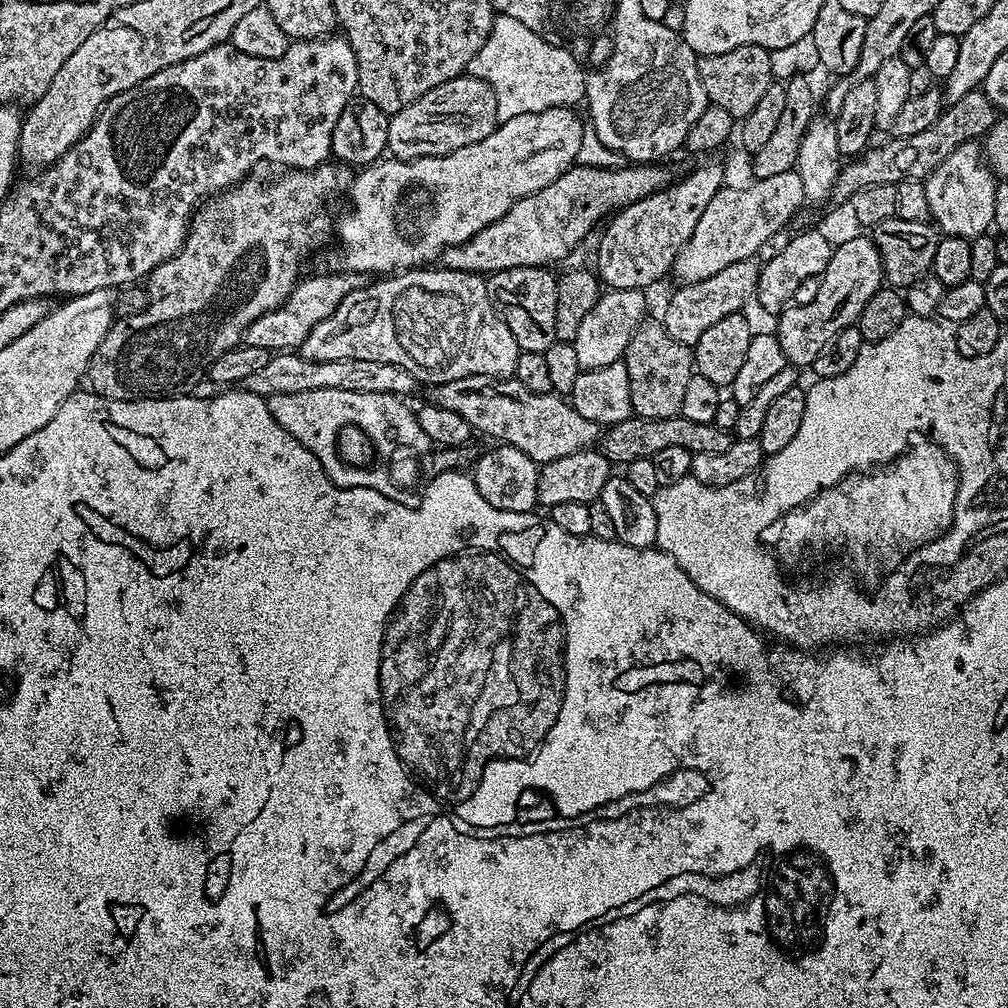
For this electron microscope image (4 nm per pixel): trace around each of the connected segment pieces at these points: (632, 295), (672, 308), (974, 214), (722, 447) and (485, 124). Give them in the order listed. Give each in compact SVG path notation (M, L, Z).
M614 288L601 291L598 302L594 302L590 314L582 318L582 326L578 326L578 334L571 342L578 353L581 369L610 366L610 362L624 359L624 351L630 346L630 338L645 323L644 311L648 308L648 300L639 288L622 290Z
M752 260L736 262L726 266L711 278L700 282L681 285L670 298L665 310L662 323L667 333L675 341L682 342L688 347L695 347L702 334L714 326L719 319L727 314L741 311L748 298L751 299L757 288L759 265Z
M969 142L958 146L924 180L926 202L930 202L930 214L935 227L943 235L970 241L975 236L985 235L994 224L997 183L997 177L992 175L979 143Z
M633 414L629 420L605 427L598 441L598 450L616 466L627 466L638 458L650 460L658 450L666 446L683 446L692 453L722 454L730 450L734 436L727 428L720 428L716 423L690 422L685 416L671 416L670 418L642 418Z
M465 74L426 90L422 98L402 110L391 113L388 122L388 152L397 160L417 160L427 156L445 156L462 146L490 138L496 128L494 90L477 76Z

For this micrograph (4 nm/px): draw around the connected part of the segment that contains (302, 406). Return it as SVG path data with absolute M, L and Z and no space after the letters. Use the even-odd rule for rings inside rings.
M302 390L298 394L274 394L267 397L270 414L274 414L274 422L282 426L326 470L326 474L340 488L374 488L377 487L377 473L372 473L367 467L352 467L344 464L337 448L337 436L348 424L360 427L373 441L379 441L379 436L391 438L400 436L402 442L429 443L422 426L418 426L415 411L407 408L405 401L399 396L390 394L354 394L354 390Z

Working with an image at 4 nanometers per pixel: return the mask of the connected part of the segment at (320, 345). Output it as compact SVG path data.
M421 266L377 280L380 280L377 284L375 281L366 288L346 294L338 310L334 310L330 318L322 318L322 322L306 334L306 342L302 342L298 349L300 355L318 362L334 362L334 358L390 362L390 366L406 370L416 381L424 383L425 380L428 386L467 376L515 377L520 347L492 305L488 296L488 281L483 275L443 266Z

